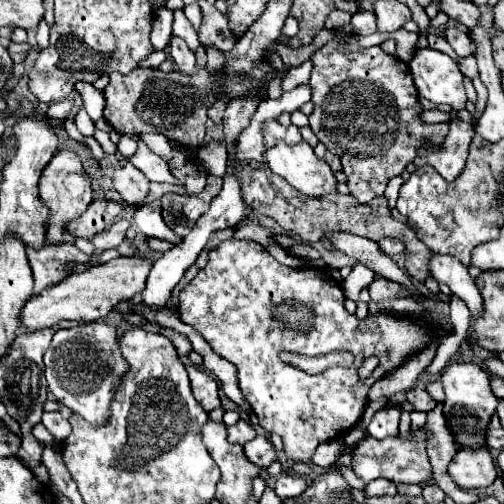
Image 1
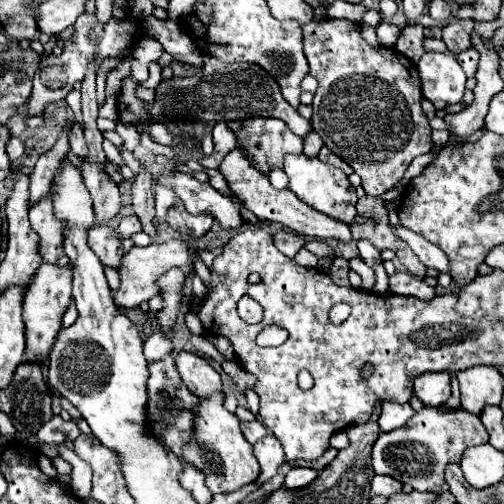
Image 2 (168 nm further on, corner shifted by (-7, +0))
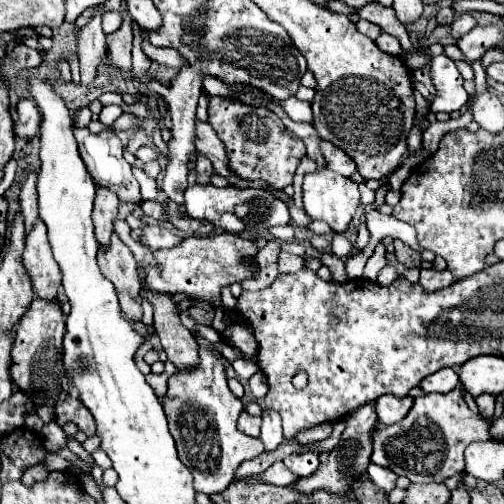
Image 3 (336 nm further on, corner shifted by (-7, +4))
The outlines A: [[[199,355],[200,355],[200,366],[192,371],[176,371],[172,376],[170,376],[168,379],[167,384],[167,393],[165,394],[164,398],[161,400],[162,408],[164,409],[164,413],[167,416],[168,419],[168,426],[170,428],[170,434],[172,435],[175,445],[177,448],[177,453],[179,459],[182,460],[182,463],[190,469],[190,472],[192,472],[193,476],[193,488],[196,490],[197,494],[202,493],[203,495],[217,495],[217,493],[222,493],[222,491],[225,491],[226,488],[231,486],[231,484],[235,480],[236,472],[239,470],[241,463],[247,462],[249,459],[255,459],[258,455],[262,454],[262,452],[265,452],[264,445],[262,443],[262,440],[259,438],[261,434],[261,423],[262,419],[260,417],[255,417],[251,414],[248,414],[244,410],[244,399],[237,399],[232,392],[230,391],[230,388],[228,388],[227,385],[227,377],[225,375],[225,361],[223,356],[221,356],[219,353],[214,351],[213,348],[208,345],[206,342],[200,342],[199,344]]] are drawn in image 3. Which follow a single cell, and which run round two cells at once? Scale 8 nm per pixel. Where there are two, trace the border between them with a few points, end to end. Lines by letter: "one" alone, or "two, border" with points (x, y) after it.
A: two, border (243, 409), (236, 421), (237, 428), (245, 434), (258, 438)

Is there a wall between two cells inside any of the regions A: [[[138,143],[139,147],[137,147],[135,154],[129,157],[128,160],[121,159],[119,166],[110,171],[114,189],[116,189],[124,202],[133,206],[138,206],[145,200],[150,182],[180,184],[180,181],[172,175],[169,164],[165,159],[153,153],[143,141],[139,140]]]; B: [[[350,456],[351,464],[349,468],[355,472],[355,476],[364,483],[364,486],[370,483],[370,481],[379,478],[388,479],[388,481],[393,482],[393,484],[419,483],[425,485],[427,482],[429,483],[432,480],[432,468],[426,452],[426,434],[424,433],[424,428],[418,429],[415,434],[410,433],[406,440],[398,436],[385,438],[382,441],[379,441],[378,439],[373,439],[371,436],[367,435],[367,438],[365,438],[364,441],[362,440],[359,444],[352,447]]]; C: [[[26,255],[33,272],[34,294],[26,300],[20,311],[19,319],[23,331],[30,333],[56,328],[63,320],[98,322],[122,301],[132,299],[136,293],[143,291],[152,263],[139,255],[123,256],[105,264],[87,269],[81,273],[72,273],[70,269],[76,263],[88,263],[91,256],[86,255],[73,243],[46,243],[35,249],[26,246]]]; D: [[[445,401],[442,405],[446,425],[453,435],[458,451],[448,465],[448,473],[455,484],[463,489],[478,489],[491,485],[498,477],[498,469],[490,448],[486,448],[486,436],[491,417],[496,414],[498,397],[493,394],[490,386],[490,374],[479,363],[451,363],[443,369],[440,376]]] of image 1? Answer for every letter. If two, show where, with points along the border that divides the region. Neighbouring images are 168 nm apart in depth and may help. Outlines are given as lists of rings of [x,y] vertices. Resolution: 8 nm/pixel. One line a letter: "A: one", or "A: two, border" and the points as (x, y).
A: two, border (128, 159), (139, 170), (150, 181)
B: one
C: two, border (70, 272), (59, 282), (46, 286), (34, 294)
D: two, border (458, 448), (472, 449), (485, 448)

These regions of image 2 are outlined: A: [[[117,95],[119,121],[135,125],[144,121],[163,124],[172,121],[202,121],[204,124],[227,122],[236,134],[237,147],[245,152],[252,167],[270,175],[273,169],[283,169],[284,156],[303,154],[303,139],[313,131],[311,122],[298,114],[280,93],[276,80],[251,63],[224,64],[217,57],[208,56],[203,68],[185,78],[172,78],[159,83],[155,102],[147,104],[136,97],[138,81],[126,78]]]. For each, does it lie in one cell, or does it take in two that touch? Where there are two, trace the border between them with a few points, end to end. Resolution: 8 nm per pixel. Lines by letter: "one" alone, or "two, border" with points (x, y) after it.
A: two, border (226, 121), (248, 117), (277, 117), (302, 140)

